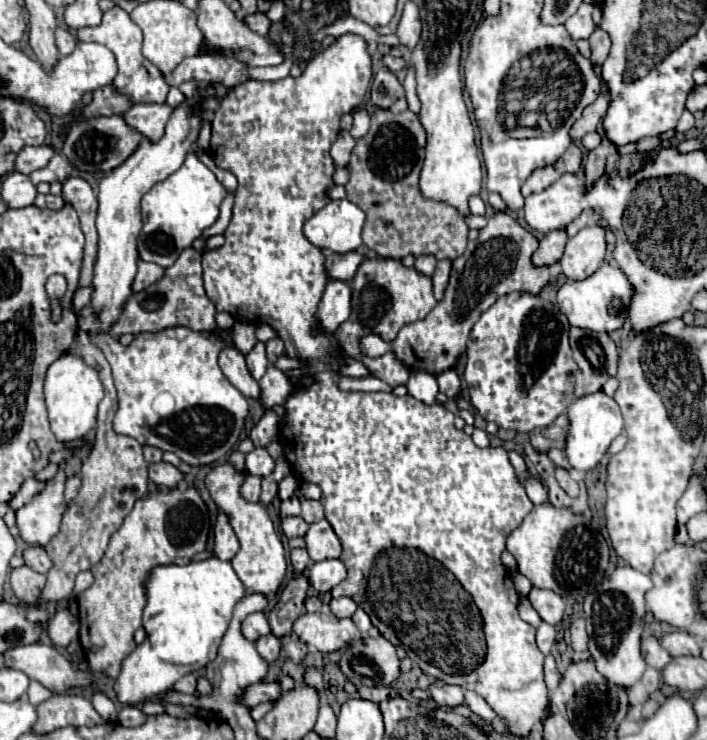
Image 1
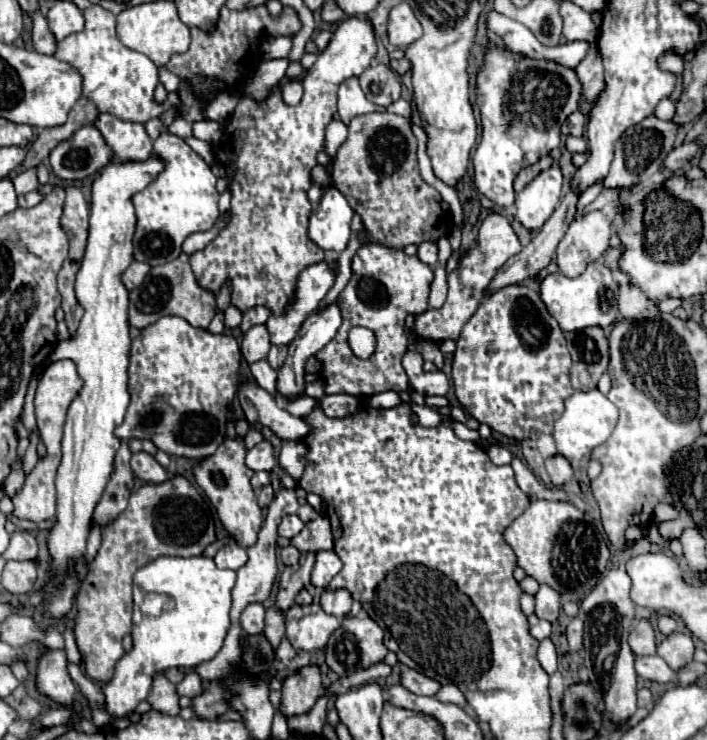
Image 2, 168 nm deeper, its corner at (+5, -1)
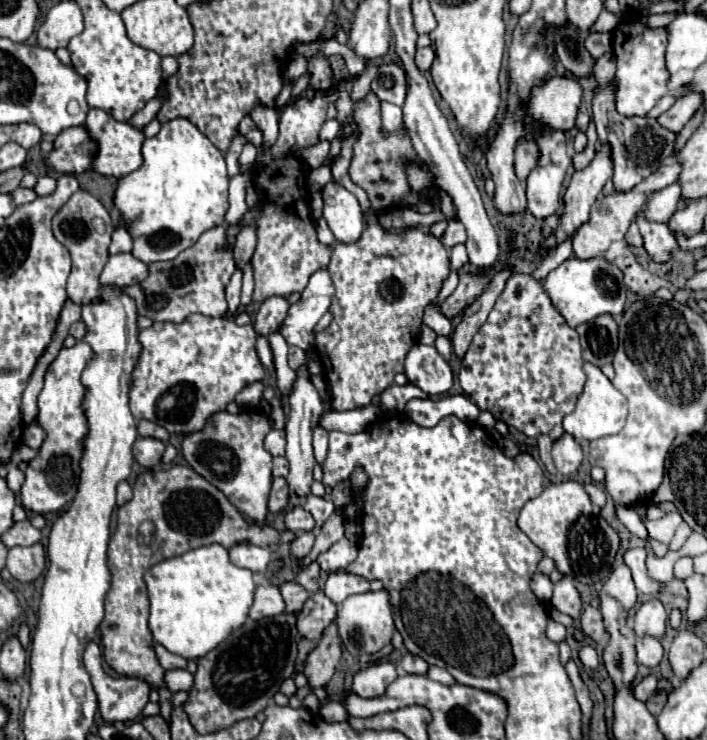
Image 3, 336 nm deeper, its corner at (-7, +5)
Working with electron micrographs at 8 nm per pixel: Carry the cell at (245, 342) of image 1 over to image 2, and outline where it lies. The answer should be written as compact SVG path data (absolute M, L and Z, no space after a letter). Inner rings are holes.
M228 305L228 309L224 311L224 317L226 317L226 327L238 327L242 321L242 313L234 305Z

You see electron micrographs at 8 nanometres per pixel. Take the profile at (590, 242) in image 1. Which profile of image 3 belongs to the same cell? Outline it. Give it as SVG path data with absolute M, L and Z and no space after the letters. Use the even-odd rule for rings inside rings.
M674 159L666 165L662 165L656 173L652 173L646 181L642 181L638 187L634 187L632 191L628 193L612 193L612 195L606 195L606 197L600 197L594 205L592 205L592 211L590 211L590 219L576 231L574 235L574 253L578 259L586 261L586 259L592 259L592 257L600 257L608 251L610 243L614 241L622 241L636 211L646 203L646 199L650 197L650 193L654 193L656 189L664 189L668 187L670 183L674 183L680 175L680 161Z

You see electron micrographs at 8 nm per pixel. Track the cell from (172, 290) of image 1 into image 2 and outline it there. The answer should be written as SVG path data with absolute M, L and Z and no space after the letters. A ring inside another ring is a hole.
M182 253L178 259L174 259L166 265L152 267L150 273L146 275L144 283L130 291L128 319L130 319L130 325L138 327L138 329L152 325L154 321L158 321L160 317L166 317L166 315L182 317L190 325L206 329L208 323L212 321L214 313L216 313L216 295L208 289L202 289L196 283L196 277L190 269L190 261L188 261L186 253Z

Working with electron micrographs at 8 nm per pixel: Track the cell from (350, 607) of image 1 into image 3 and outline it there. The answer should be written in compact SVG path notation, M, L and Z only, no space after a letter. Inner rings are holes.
M338 571L338 573L330 573L328 581L324 585L324 593L336 603L340 605L344 599L348 599L350 595L356 593L366 593L370 587L370 583L364 577L358 575L350 575L346 571Z

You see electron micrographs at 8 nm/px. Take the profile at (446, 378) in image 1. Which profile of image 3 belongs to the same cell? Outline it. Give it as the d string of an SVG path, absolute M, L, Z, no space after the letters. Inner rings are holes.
M414 345L410 349L406 357L406 377L428 395L442 395L450 391L454 383L450 365L428 345Z

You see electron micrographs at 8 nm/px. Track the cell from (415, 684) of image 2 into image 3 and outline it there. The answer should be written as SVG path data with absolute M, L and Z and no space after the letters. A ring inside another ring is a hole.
M404 653L402 661L400 661L400 667L408 673L408 675L426 675L428 671L428 663L412 653Z

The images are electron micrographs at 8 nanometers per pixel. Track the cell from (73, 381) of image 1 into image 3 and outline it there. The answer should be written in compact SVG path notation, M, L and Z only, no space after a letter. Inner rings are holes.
M78 341L70 349L60 349L58 357L46 371L44 389L38 395L38 425L46 431L46 441L40 447L40 453L28 463L26 481L22 485L22 505L32 513L56 513L64 509L76 495L78 475L80 475L80 451L82 437L88 431L86 417L82 413L82 397L84 387L80 383L80 375L92 357L92 349L88 343Z

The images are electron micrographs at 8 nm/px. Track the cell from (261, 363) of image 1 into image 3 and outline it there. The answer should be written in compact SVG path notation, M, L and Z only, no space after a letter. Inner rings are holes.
M270 297L260 305L260 311L254 319L254 331L264 337L276 333L284 323L286 313L288 313L288 301L284 297Z

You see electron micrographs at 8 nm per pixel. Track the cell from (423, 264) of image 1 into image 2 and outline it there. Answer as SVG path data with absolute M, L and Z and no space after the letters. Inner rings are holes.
M432 241L420 243L420 247L418 247L418 257L432 267L432 265L438 261L438 247L436 247L436 243L432 243Z

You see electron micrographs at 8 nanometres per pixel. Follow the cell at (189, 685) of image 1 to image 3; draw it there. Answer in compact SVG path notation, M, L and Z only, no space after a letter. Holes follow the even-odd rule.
M154 643L154 651L156 651L156 657L164 669L186 669L186 659L166 651L160 643Z

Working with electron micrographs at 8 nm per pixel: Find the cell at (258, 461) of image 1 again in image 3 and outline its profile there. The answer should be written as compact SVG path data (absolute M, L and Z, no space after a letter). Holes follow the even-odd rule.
M272 429L272 431L266 435L266 439L264 439L264 447L266 447L266 451L268 451L270 455L274 455L274 457L284 455L284 451L286 451L286 433L284 433L282 429L280 429L280 431Z

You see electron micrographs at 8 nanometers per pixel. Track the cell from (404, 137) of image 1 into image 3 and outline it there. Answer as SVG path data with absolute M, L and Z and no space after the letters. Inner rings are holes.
M372 91L356 105L354 123L358 125L358 141L354 143L354 155L348 173L350 179L368 193L372 209L378 213L390 207L418 203L430 203L440 209L440 199L428 197L428 193L420 197L420 193L416 193L416 189L408 185L408 177L404 177L404 165L408 165L408 161L416 161L416 165L420 165L420 159L416 157L416 151L412 149L412 141L408 141L408 133L404 133L404 127L396 133L384 133L380 117L380 99Z

